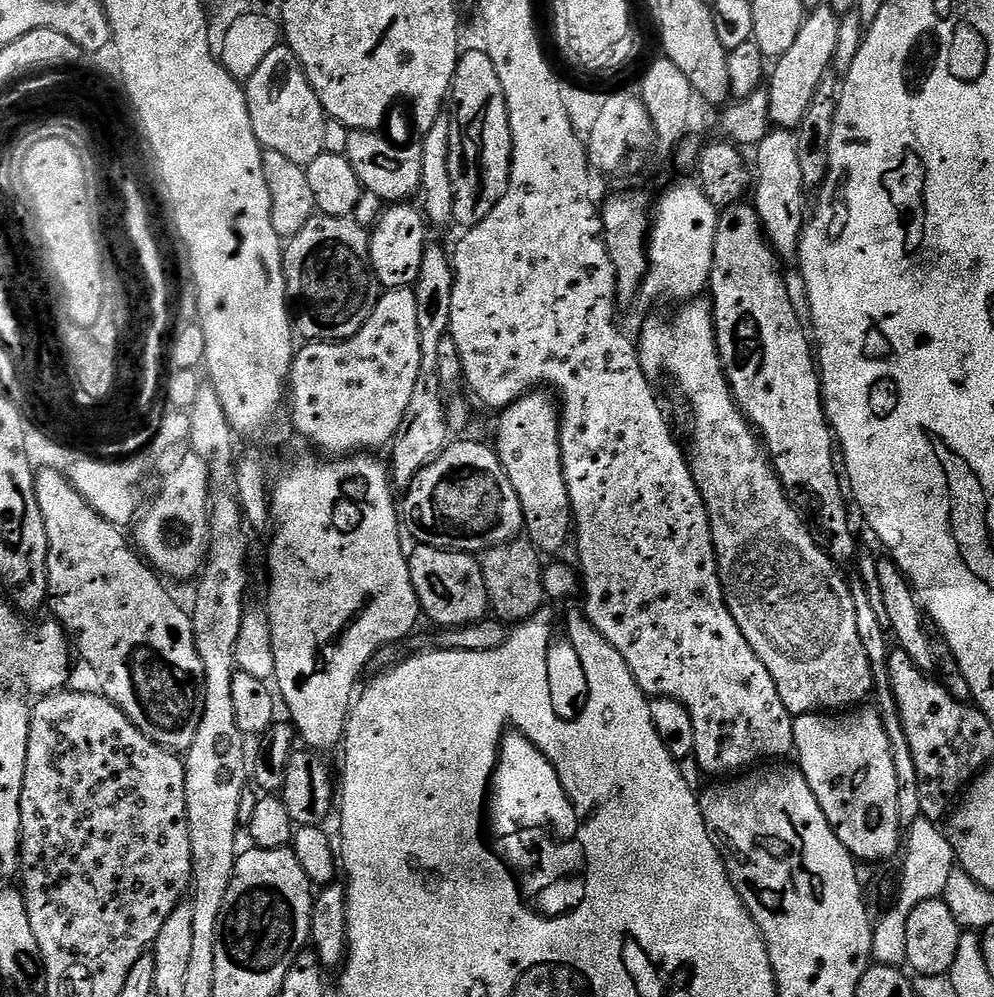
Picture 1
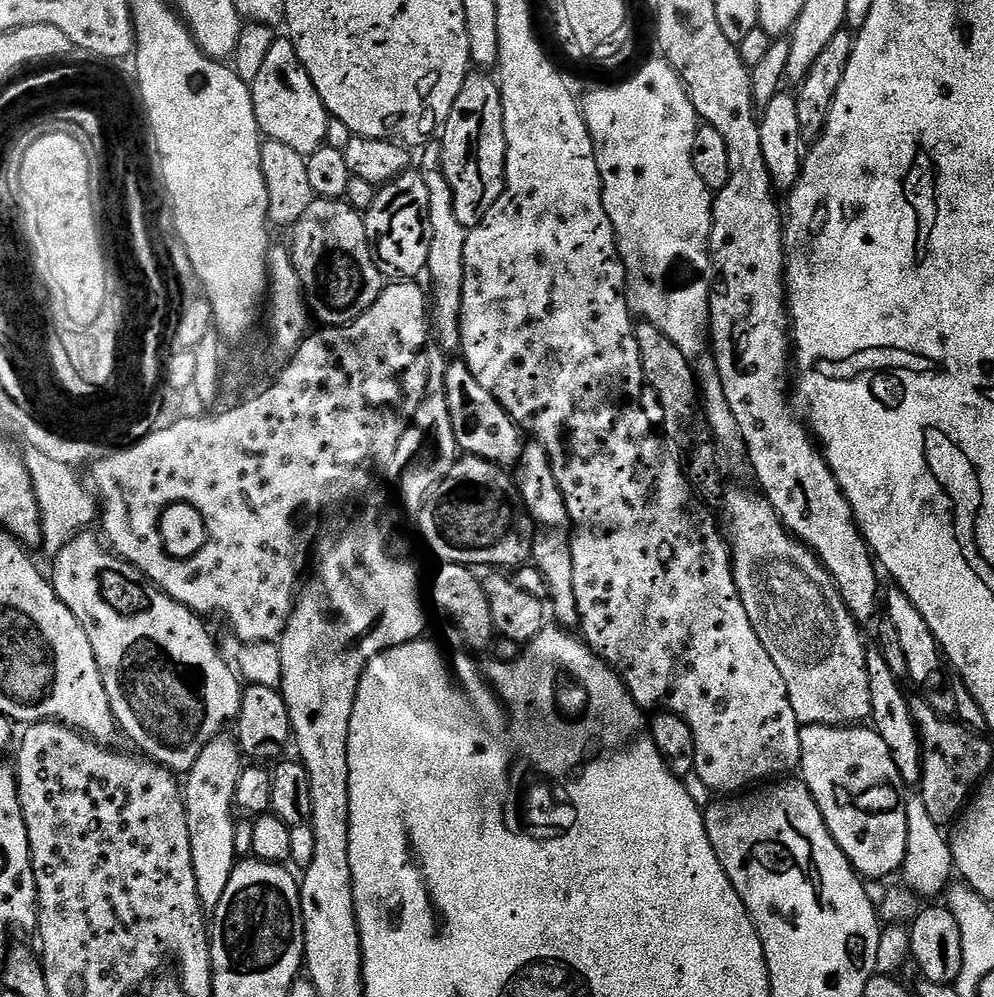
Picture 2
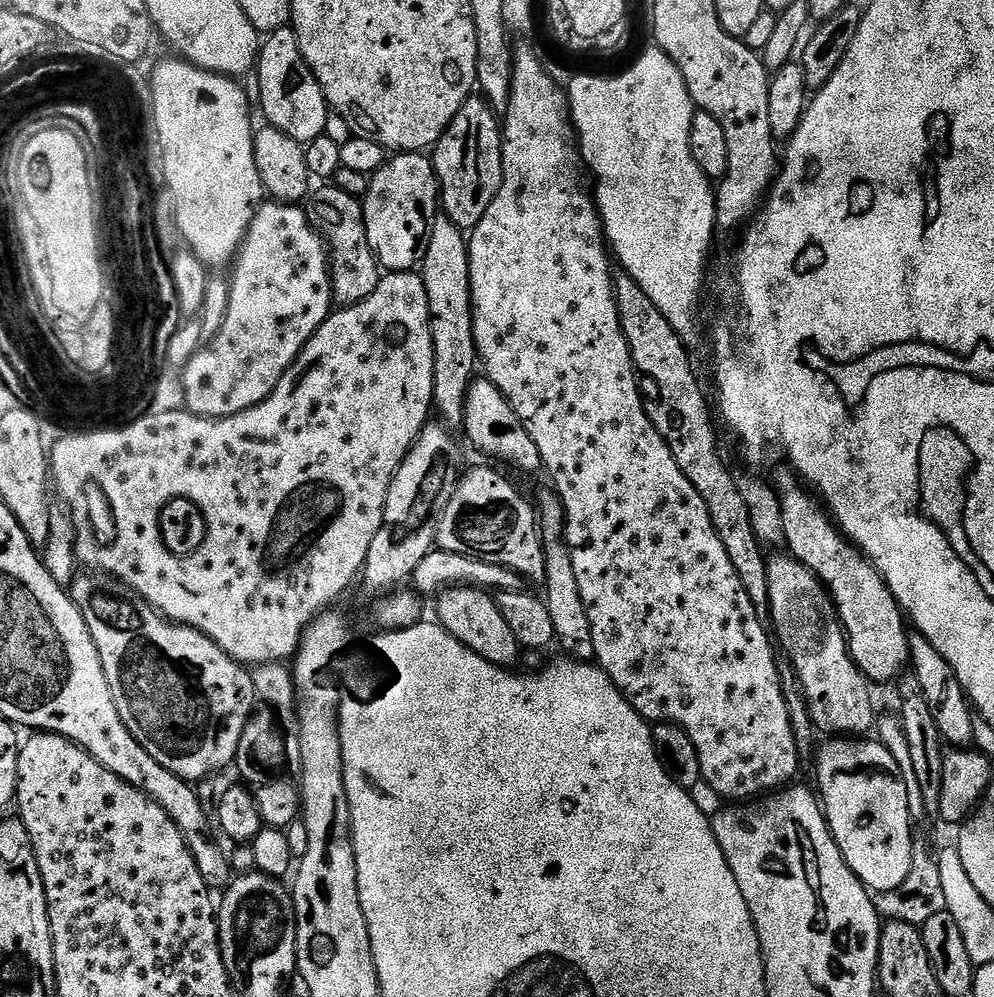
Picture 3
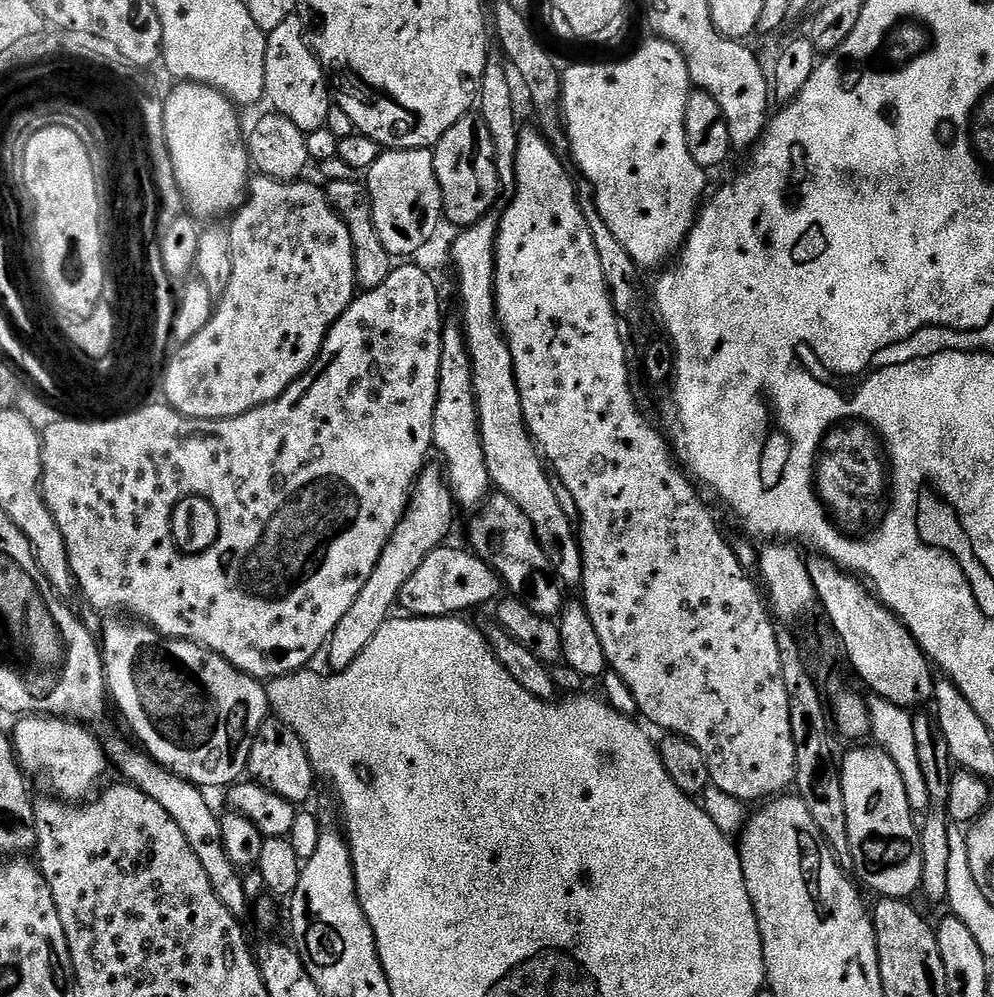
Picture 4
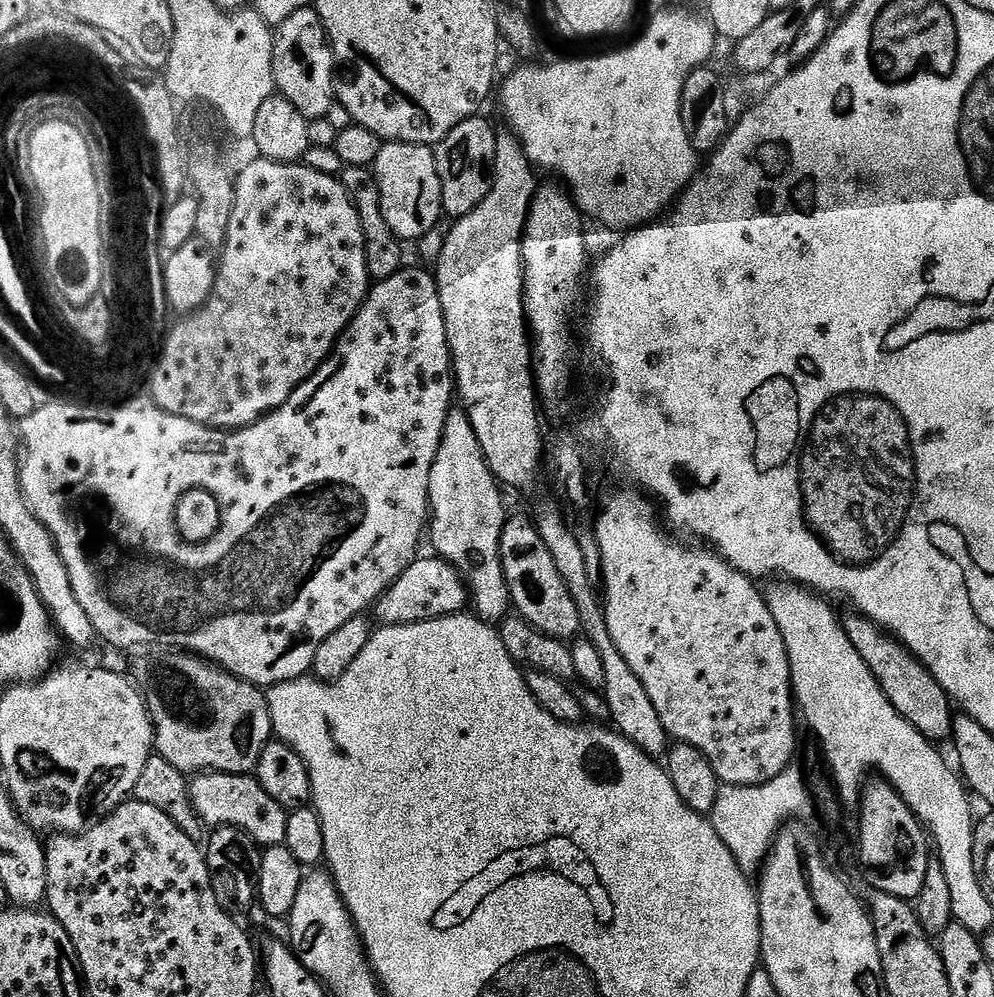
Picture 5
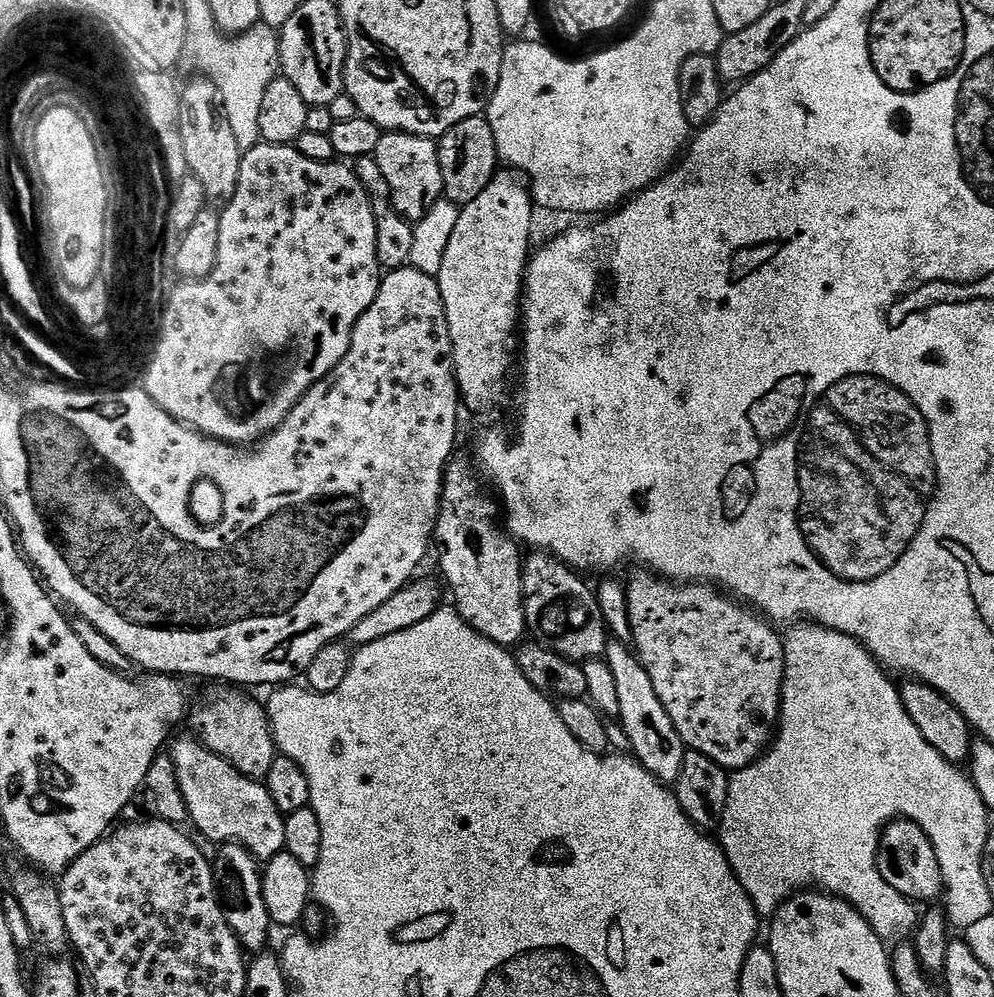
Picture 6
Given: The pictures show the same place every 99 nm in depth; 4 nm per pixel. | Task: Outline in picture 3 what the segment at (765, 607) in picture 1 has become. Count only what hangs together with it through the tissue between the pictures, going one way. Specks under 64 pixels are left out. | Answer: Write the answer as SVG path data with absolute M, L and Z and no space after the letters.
M773 555L768 561L768 615L775 639L778 644L780 639L784 647L783 655L790 658L802 682L812 720L821 733L871 733L868 731L871 728L873 731L878 716L872 713L870 681L852 661L848 638L840 625L832 597L809 568L792 559L791 555L783 555Z

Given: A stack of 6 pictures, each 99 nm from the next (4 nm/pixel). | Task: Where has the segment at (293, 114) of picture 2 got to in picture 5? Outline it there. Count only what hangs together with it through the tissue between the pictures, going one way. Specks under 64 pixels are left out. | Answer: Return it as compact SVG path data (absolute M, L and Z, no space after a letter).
M315 7L290 14L290 18L286 18L286 22L275 29L272 45L276 92L285 96L294 110L298 110L308 121L325 119L334 102L336 62L332 58L332 47L328 45L328 35Z

